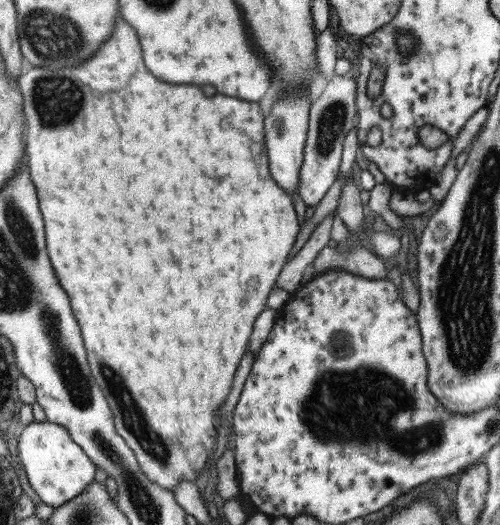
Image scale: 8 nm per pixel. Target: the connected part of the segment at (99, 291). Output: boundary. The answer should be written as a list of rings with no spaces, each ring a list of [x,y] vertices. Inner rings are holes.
[[[118,17],[115,20],[112,34],[110,38],[106,40],[106,44],[102,44],[102,48],[98,48],[98,52],[90,58],[90,60],[84,60],[82,64],[78,66],[70,66],[70,68],[58,68],[56,74],[46,67],[33,67],[31,70],[24,72],[24,74],[17,77],[17,83],[19,91],[22,95],[22,111],[24,111],[23,124],[24,124],[24,156],[29,170],[29,177],[35,188],[37,196],[37,203],[39,211],[43,220],[44,232],[46,232],[46,252],[50,256],[50,262],[52,262],[52,268],[56,272],[57,281],[60,282],[60,288],[68,294],[68,300],[73,317],[76,319],[79,326],[85,355],[87,358],[87,365],[90,369],[91,377],[94,382],[99,386],[102,391],[109,409],[113,416],[113,426],[115,431],[124,439],[126,446],[130,448],[130,451],[134,454],[136,463],[142,472],[142,475],[150,481],[150,483],[156,484],[164,490],[174,492],[176,484],[180,480],[184,482],[193,482],[198,477],[197,475],[203,469],[208,455],[212,452],[210,449],[214,443],[214,426],[217,426],[218,418],[217,411],[226,398],[228,391],[230,390],[230,380],[235,374],[234,366],[237,366],[238,361],[244,354],[248,346],[248,336],[252,332],[252,322],[254,318],[262,312],[266,307],[264,306],[267,301],[267,294],[273,288],[278,273],[283,270],[283,264],[287,261],[286,258],[289,251],[292,248],[292,244],[296,238],[296,234],[299,231],[298,218],[294,207],[290,202],[290,197],[276,184],[276,181],[270,176],[268,170],[268,163],[264,148],[264,135],[263,131],[263,116],[257,102],[248,102],[242,99],[234,98],[232,96],[224,96],[222,94],[213,93],[203,89],[201,87],[195,87],[194,85],[177,85],[177,84],[164,84],[164,82],[158,82],[142,64],[142,53],[140,44],[134,29],[122,18]]]

